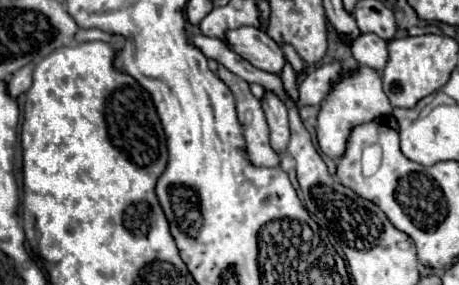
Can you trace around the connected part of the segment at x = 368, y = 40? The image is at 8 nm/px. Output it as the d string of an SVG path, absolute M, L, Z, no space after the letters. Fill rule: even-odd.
M361 33L351 41L351 53L359 61L359 65L373 67L377 71L387 63L387 43L373 33Z

